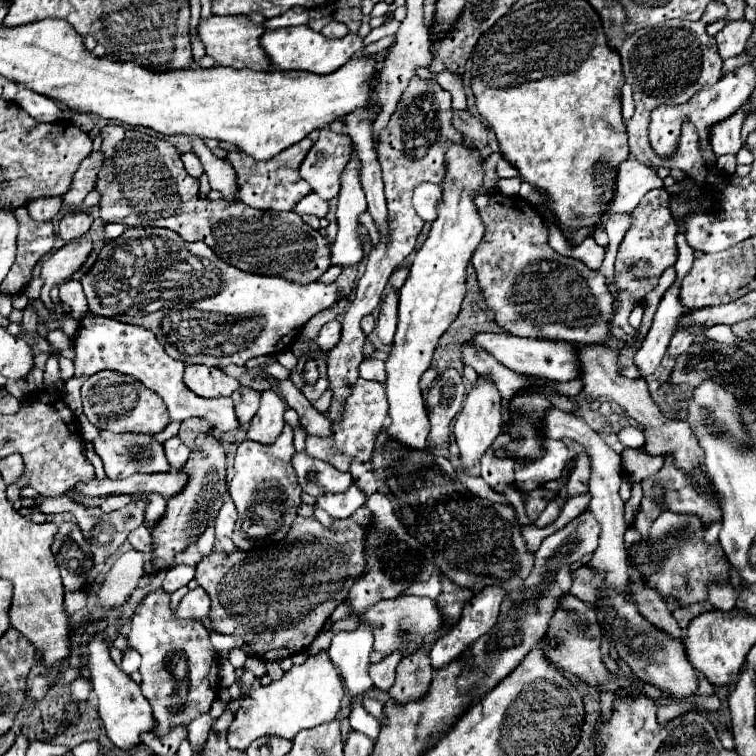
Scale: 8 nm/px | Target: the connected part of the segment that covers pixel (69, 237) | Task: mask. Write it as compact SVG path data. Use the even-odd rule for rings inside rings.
M66 213L60 221L60 237L66 241L74 241L90 229L92 221L94 219L88 213Z

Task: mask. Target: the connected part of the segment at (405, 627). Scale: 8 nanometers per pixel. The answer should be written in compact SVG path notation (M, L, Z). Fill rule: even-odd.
M400 597L400 599L384 599L374 603L366 613L358 615L360 623L370 623L374 631L374 649L382 655L390 655L394 651L402 651L404 657L412 655L422 647L424 637L442 627L442 611L436 601L428 597Z

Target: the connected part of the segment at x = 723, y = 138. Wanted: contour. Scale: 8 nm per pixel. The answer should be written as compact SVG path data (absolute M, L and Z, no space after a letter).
M740 107L734 115L730 115L730 119L722 119L722 123L714 123L714 127L710 127L710 145L716 157L738 153L742 147L740 129L746 119L746 111L748 107Z

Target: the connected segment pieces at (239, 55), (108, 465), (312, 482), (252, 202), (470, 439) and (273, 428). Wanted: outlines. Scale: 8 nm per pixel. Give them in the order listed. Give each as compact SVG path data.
M212 15L206 21L200 21L198 35L206 47L206 55L216 59L224 67L234 67L234 69L252 69L252 71L270 71L272 63L266 59L262 45L258 43L258 37L266 33L262 25L256 25L250 21L250 17L244 15L228 15L228 17L216 17Z
M100 431L100 435L92 443L104 463L106 477L110 477L110 479L124 479L134 473L166 473L166 471L170 471L170 463L164 455L164 447L152 435Z
M298 451L292 457L292 465L298 473L298 483L302 491L320 497L324 493L336 493L336 491L346 491L352 483L350 473L340 473L326 461L318 461L306 451Z
M306 137L270 161L256 161L252 157L244 155L242 151L230 151L226 159L230 161L232 169L236 171L236 183L238 183L238 195L236 197L254 209L292 211L294 203L298 203L298 199L306 197L312 191L312 187L306 181L302 181L302 177L298 175L298 167L302 163L302 159L306 157L306 151L310 151L312 145L314 145L312 139Z
M480 375L466 397L462 411L454 419L454 435L460 447L460 467L462 469L472 471L476 461L490 449L492 441L498 437L500 427L502 427L502 403L504 399L502 395L498 395L498 389L494 387L494 383L490 383L490 379L482 379Z
M272 389L264 391L260 409L256 417L250 421L250 429L246 433L248 439L262 445L274 443L274 439L278 439L284 427L284 411L286 411L286 403L282 401L282 397Z

